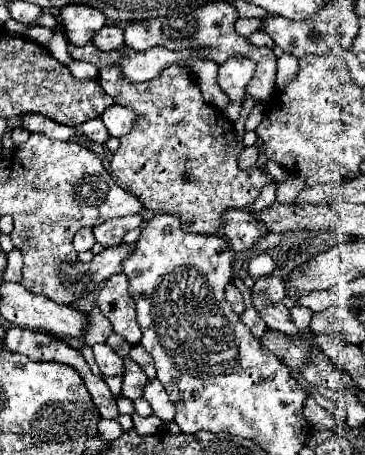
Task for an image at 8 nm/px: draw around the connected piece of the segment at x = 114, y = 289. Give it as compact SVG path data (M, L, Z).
M126 274L110 276L104 282L104 288L100 288L96 304L98 304L100 312L112 322L112 328L116 334L124 336L124 340L130 344L140 342L142 330L136 322L134 300L128 294Z

